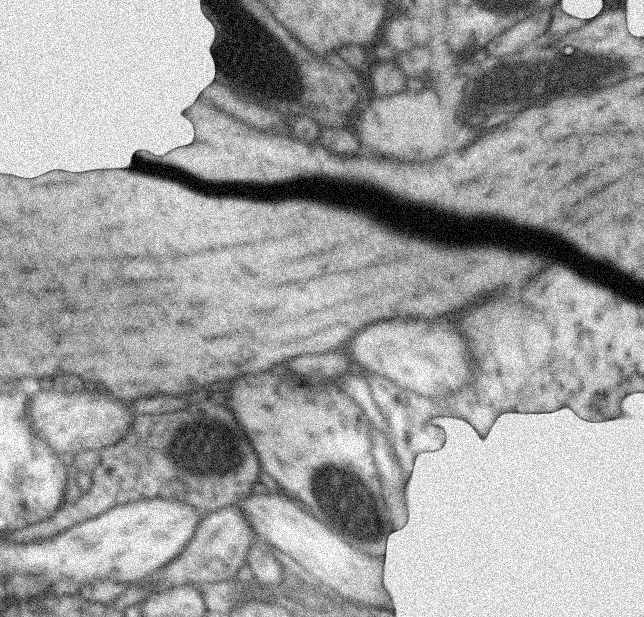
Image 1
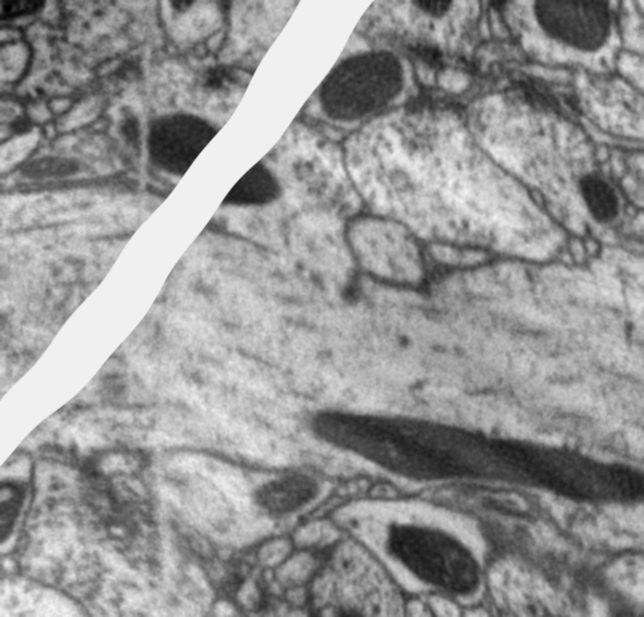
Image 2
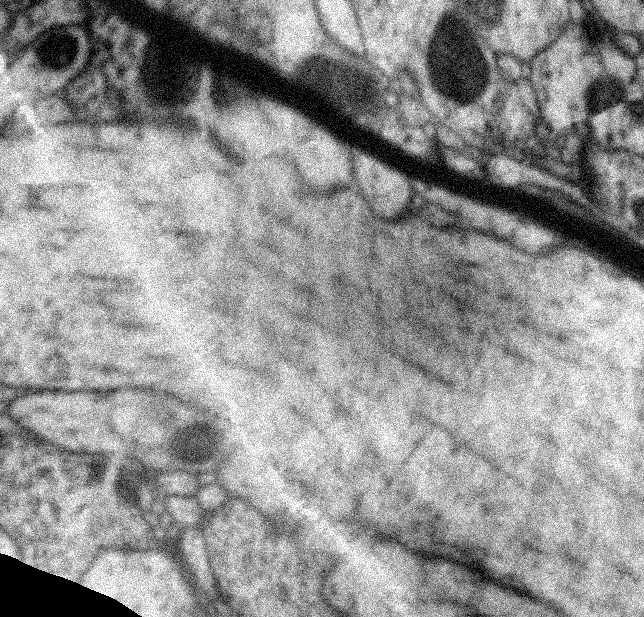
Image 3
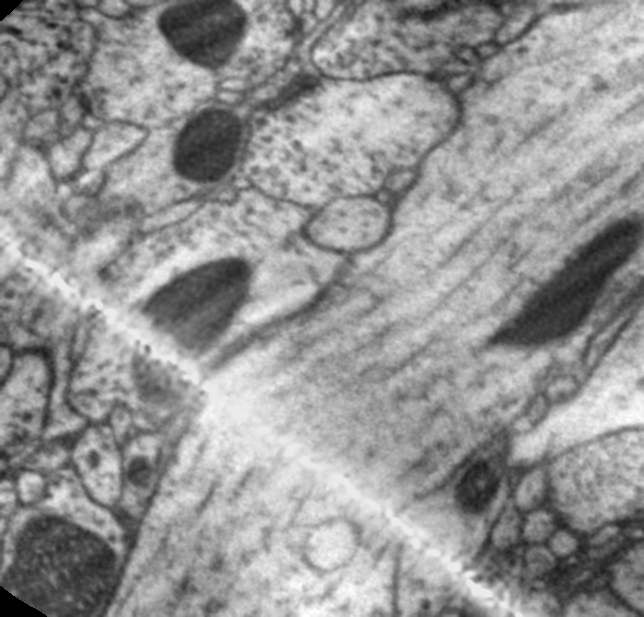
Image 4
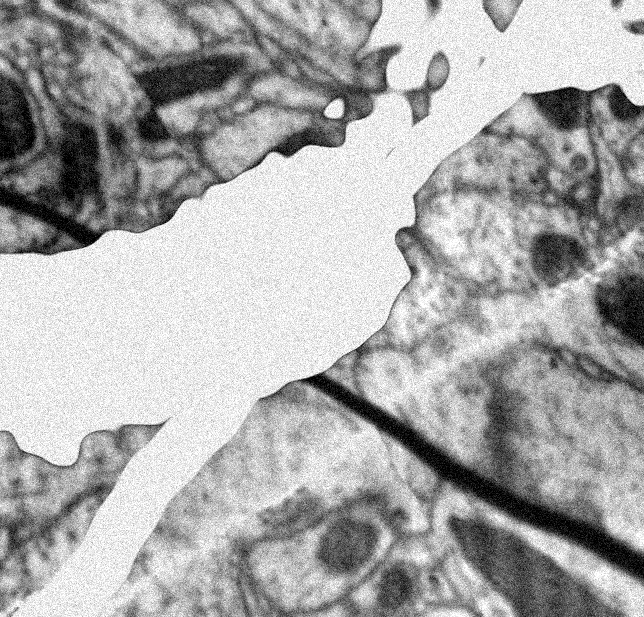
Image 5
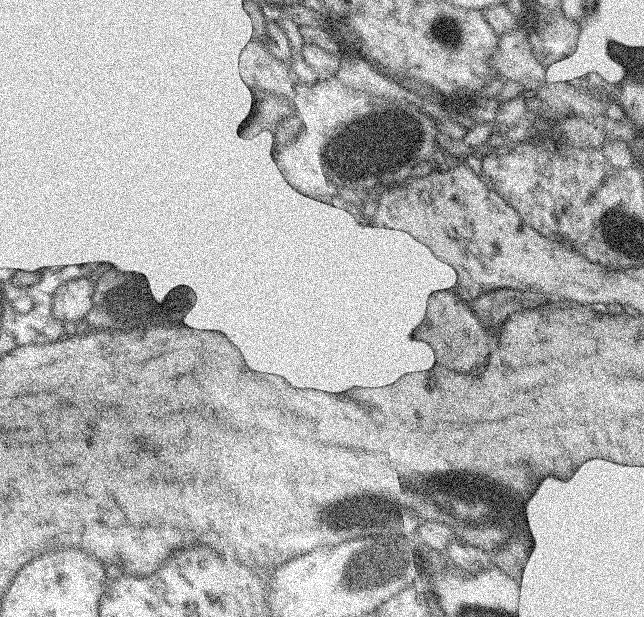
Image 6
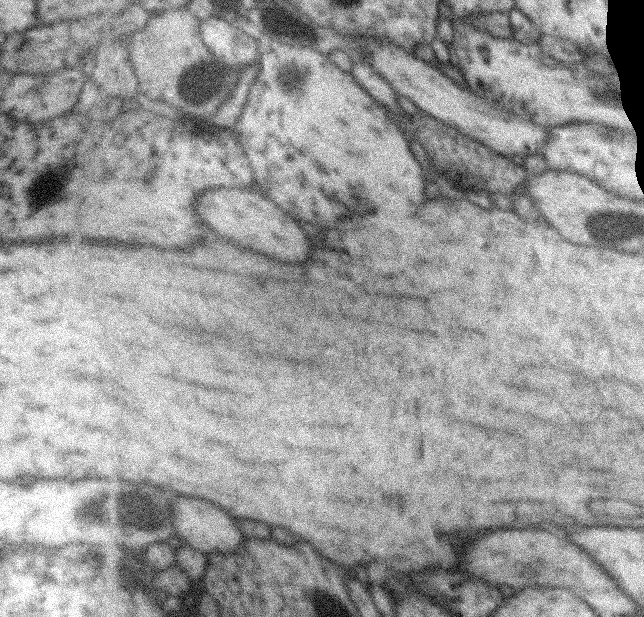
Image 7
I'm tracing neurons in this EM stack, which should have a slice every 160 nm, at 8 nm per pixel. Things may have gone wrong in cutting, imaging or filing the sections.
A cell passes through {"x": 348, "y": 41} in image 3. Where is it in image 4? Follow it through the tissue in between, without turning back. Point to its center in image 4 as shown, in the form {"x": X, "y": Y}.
{"x": 114, "y": 139}

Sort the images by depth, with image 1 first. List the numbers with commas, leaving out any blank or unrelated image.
1, 7, 3, 4, 2, 6, 5

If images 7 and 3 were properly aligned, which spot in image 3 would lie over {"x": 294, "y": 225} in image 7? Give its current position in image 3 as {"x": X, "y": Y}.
{"x": 389, "y": 181}

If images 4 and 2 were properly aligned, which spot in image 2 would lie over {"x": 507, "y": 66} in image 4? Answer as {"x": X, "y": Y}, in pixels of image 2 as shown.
{"x": 583, "y": 260}

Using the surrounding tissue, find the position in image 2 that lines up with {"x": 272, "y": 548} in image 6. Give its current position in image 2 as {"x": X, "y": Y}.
{"x": 198, "y": 430}

